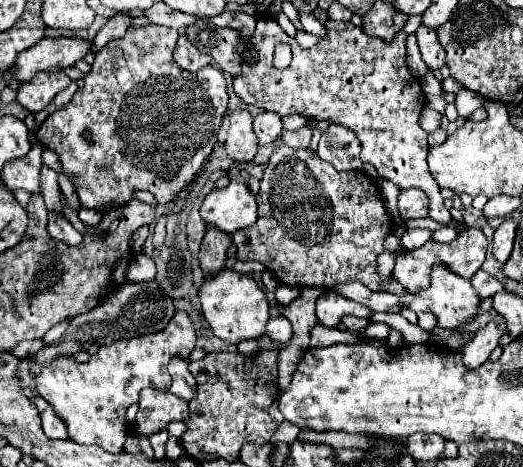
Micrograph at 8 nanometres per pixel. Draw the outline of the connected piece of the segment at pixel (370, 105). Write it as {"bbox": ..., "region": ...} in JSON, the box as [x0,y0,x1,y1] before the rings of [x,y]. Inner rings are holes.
{"bbox":[233,19,451,223],"region":[[[257,19],[257,29],[251,37],[251,47],[257,55],[253,63],[241,63],[241,75],[233,77],[233,91],[243,103],[275,111],[283,117],[305,115],[349,127],[361,141],[361,161],[371,163],[381,181],[393,181],[401,189],[421,189],[429,197],[429,217],[447,223],[451,215],[443,205],[437,181],[429,173],[429,143],[419,123],[427,101],[419,79],[415,79],[407,67],[405,43],[405,31],[399,31],[389,43],[365,35],[365,31],[351,21],[341,23],[329,19],[319,43],[311,49],[301,49],[273,19]],[[277,43],[289,43],[293,49],[293,61],[287,69],[271,67],[271,53]]]}

